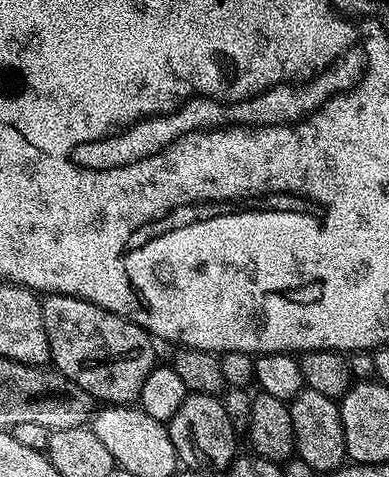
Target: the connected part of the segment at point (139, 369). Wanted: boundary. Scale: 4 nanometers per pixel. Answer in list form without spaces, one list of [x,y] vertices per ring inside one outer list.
[[[45,295],[41,299],[43,325],[52,366],[101,405],[128,407],[143,393],[143,381],[158,366],[155,340],[148,331],[86,299]]]

